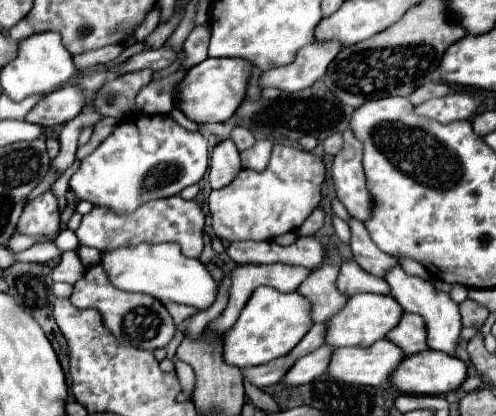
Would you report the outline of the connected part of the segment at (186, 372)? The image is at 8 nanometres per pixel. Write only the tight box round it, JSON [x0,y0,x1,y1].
[173,357,195,393]

